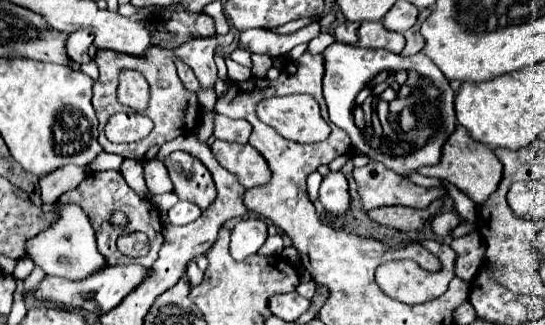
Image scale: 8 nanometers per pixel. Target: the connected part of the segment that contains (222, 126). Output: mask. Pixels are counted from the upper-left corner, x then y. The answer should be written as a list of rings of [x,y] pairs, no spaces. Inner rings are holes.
[[[215,115],[215,137],[231,143],[247,143],[251,135],[251,125],[245,119],[229,119],[225,115]]]

